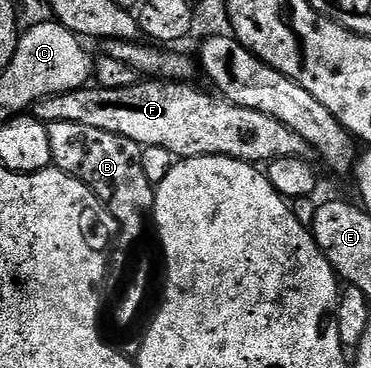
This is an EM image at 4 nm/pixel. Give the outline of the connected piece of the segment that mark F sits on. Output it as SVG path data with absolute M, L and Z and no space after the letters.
M137 81L130 87L85 85L76 91L38 100L30 114L45 125L90 125L90 129L121 135L144 149L161 147L180 159L225 155L243 163L264 165L282 157L308 159L313 154L312 146L282 125L282 121L261 111L234 105L215 94L207 95L190 84L188 81Z

